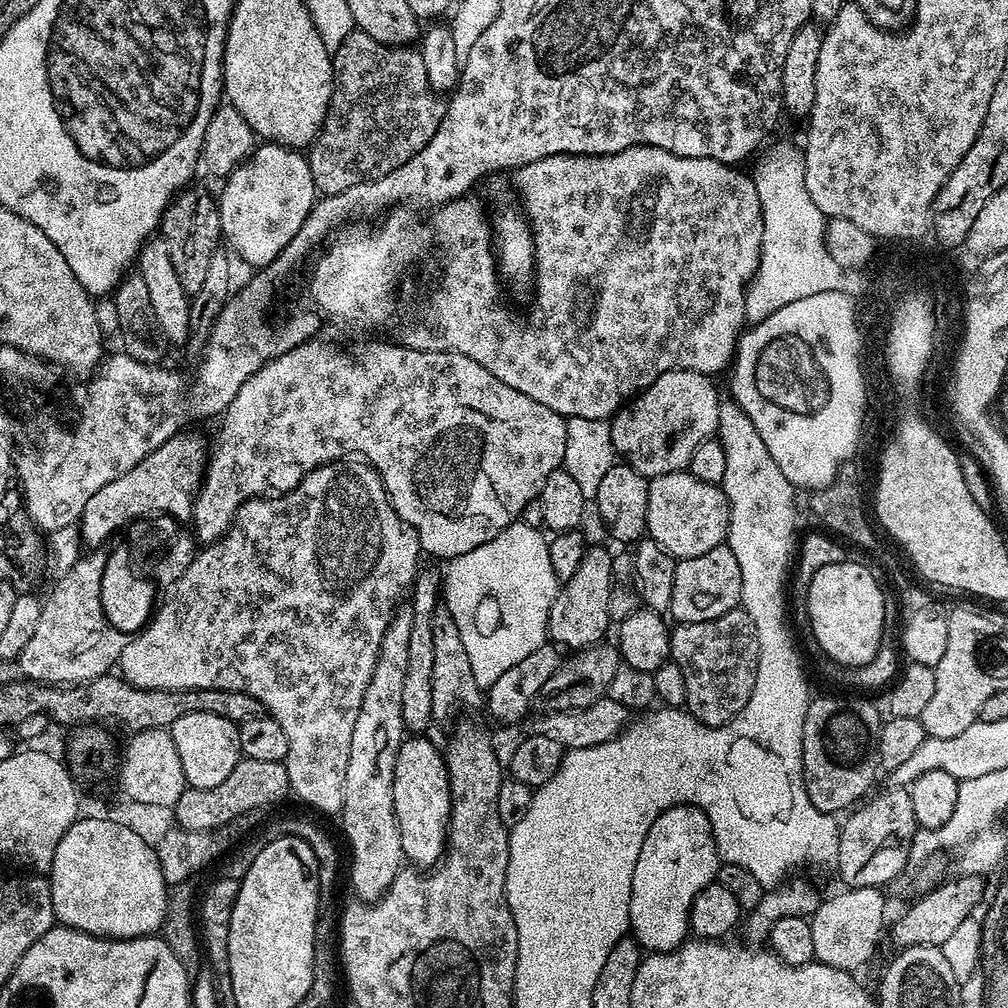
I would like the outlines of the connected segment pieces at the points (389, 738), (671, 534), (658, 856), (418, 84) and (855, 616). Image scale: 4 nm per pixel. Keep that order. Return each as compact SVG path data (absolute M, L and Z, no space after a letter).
M408 610L397 611L392 617L390 626L382 638L382 646L378 654L378 662L374 666L374 674L370 680L370 686L366 688L366 694L362 696L362 710L358 710L358 719L354 722L354 738L350 738L350 762L346 762L346 798L344 799L344 836L352 847L352 888L356 891L355 899L360 902L375 902L386 894L390 882L399 874L402 865L405 863L404 851L402 850L402 838L398 830L398 818L394 810L394 762L398 758L398 750L406 739L406 729L402 718L402 689L406 683L406 650L410 642L410 626L412 625L412 613Z
M687 470L649 479L647 535L677 561L698 558L698 554L721 547L728 539L728 510L721 485L702 482Z
M679 804L666 810L656 819L654 826L650 826L650 834L646 834L646 842L642 842L638 862L634 862L634 878L630 890L628 926L641 949L669 952L689 939L688 915L694 898L706 885L715 881L716 871L720 869L721 863L722 858L716 849L716 839L708 816L701 808L694 808L690 804Z
M359 30L352 31L342 42L342 46L338 46L332 52L332 97L328 103L328 113L324 119L323 126L320 128L320 133L316 136L315 142L311 144L306 152L310 174L316 183L317 193L333 196L342 190L350 190L350 186L358 186L371 180L386 178L386 174L406 166L406 162L410 162L410 158L414 158L414 154L418 154L418 150L422 150L422 146L426 146L430 142L430 138L434 138L434 130L438 130L440 117L446 114L447 109L448 105L445 97L436 93L426 78L426 66L422 63L422 54L419 50L412 46L383 44L374 38L370 38L370 34Z
M846 558L834 566L822 566L806 590L808 596L808 624L816 644L836 666L861 668L878 654L884 628L884 600L886 593L872 583L866 566L859 559Z

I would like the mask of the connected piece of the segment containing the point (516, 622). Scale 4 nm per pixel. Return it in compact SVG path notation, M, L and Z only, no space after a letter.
M517 522L502 530L502 534L490 538L490 542L470 550L470 554L447 561L442 578L442 600L454 622L458 622L458 634L462 634L462 646L466 646L470 670L474 670L474 682L478 682L482 690L498 682L512 664L523 664L529 654L534 654L534 650L549 639L548 615L558 591L558 581L554 566L550 566L548 541L549 537L541 529Z

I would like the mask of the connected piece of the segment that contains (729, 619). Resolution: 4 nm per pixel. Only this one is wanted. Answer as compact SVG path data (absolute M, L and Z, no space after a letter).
M737 606L718 618L710 618L706 622L690 622L676 624L671 629L672 655L671 663L682 670L682 678L686 678L686 710L698 722L708 728L721 728L730 723L738 713L750 702L750 694L756 685L760 673L760 643L758 630L754 626L754 618Z

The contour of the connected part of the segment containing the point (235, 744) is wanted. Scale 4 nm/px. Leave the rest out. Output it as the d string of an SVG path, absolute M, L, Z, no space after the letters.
M186 714L178 718L170 729L178 758L182 758L182 774L189 788L219 786L230 775L230 770L241 760L240 733L237 721L218 714Z

